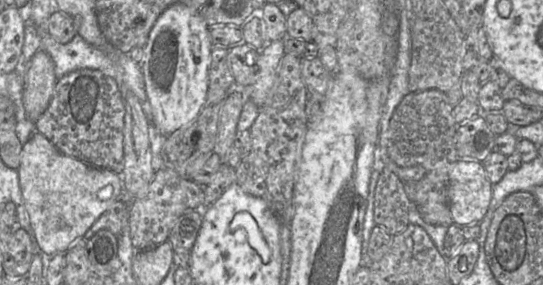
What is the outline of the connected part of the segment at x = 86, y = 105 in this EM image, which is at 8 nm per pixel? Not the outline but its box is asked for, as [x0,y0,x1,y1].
[35,68,125,177]

